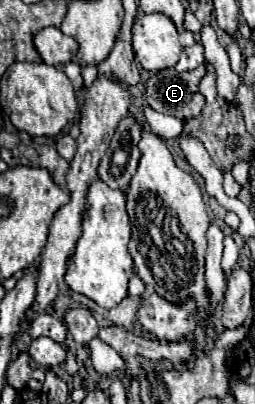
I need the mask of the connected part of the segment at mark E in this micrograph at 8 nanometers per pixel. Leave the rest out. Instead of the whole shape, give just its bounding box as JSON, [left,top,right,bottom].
[146,63,206,119]

